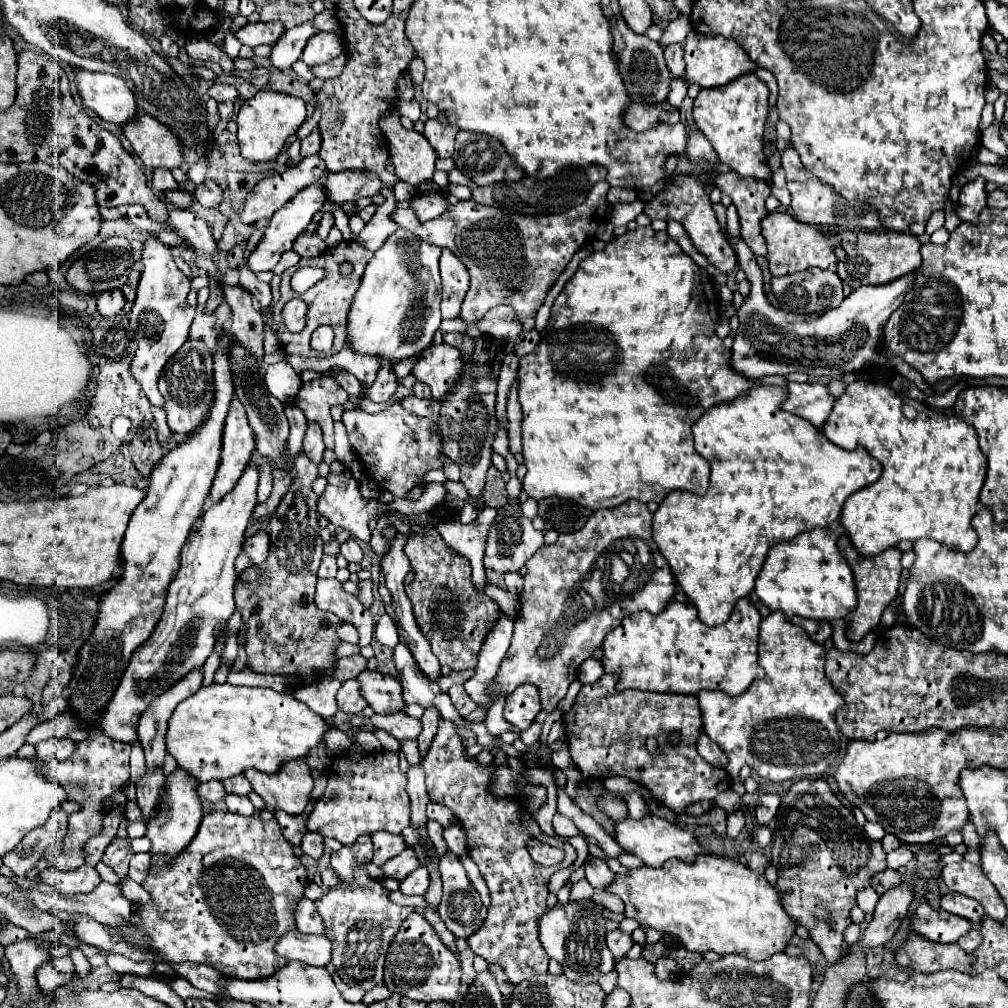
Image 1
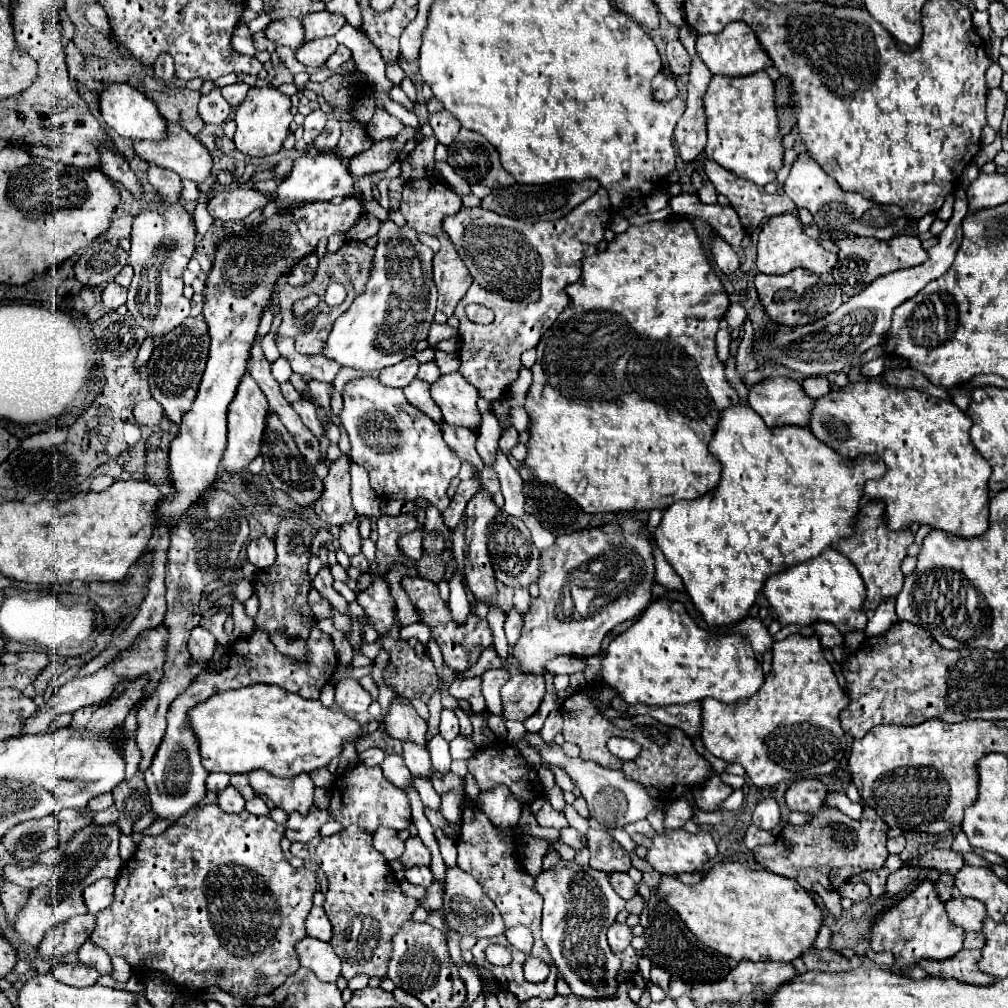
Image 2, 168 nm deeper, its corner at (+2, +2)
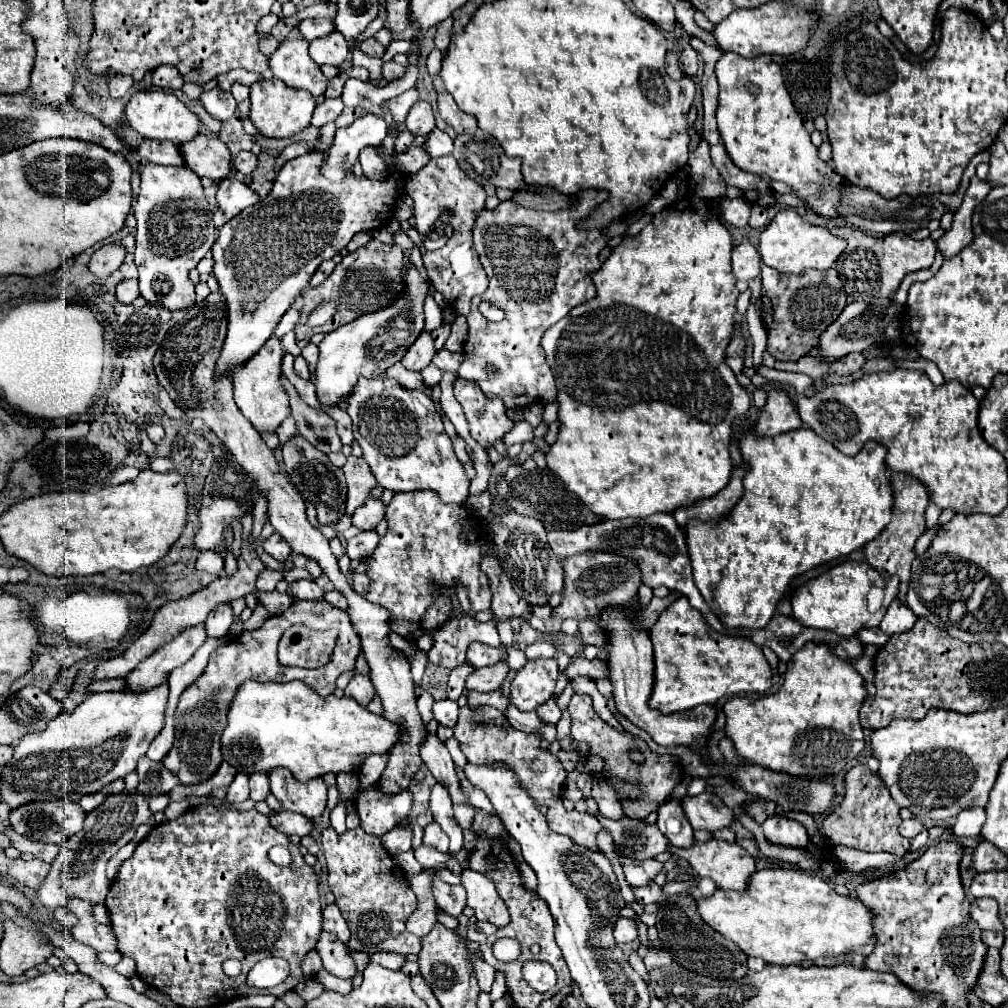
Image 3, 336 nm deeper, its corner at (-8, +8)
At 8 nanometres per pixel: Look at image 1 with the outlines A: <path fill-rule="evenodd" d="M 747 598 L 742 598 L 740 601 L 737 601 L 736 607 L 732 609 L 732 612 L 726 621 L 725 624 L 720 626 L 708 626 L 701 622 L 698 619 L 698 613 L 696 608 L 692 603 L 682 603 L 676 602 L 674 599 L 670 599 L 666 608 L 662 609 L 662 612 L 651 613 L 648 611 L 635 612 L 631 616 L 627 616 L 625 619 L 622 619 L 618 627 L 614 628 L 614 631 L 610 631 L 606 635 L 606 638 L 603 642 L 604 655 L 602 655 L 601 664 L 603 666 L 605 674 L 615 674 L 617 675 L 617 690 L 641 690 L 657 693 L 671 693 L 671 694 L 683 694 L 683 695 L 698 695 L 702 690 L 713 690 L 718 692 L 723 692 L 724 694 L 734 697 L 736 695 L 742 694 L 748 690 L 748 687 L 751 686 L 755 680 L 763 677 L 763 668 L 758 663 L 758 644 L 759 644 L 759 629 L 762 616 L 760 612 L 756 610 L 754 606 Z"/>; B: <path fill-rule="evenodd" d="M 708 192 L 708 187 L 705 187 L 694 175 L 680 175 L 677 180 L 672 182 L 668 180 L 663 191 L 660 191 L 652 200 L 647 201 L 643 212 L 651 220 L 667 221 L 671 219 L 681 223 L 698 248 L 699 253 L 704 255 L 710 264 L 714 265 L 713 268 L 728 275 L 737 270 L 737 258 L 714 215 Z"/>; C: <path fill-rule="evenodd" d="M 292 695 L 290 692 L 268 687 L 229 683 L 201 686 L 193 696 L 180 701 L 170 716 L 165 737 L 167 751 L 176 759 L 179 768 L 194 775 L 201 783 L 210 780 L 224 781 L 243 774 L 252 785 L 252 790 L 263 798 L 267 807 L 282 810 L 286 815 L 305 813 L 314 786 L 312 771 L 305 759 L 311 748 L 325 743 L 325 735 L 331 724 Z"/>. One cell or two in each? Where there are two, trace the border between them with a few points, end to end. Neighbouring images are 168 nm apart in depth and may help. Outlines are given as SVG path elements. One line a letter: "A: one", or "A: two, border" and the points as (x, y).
A: one
B: one
C: two, border (304, 760), (293, 759), (272, 774), (253, 767), (248, 767), (242, 773)

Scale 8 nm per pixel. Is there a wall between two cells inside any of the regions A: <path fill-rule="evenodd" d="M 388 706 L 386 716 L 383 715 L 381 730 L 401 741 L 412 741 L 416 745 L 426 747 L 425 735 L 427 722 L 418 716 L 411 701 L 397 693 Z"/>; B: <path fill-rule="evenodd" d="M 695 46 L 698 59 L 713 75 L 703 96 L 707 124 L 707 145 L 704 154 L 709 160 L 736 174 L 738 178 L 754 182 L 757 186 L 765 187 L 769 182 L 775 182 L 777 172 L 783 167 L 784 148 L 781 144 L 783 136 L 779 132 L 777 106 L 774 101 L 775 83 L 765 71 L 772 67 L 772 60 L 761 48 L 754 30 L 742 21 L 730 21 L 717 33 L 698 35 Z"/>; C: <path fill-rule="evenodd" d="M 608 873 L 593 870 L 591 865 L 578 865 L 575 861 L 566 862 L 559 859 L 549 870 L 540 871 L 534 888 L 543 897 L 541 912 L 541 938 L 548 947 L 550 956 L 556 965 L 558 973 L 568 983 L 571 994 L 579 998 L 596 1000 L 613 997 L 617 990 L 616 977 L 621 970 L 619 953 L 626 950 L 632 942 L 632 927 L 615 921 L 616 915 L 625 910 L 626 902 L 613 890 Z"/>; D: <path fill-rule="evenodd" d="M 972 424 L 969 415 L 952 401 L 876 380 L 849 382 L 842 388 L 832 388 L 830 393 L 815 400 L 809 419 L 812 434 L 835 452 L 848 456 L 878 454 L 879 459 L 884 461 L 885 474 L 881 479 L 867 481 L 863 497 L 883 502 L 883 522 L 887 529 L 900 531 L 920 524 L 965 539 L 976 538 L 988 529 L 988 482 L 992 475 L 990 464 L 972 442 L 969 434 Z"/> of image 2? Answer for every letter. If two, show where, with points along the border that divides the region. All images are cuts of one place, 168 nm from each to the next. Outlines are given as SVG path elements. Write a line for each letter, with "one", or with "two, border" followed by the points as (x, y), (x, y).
A: one
B: two, border (764, 71), (759, 70), (741, 76), (713, 76)
C: two, border (614, 920), (607, 928), (606, 940), (609, 947), (617, 955)
D: one

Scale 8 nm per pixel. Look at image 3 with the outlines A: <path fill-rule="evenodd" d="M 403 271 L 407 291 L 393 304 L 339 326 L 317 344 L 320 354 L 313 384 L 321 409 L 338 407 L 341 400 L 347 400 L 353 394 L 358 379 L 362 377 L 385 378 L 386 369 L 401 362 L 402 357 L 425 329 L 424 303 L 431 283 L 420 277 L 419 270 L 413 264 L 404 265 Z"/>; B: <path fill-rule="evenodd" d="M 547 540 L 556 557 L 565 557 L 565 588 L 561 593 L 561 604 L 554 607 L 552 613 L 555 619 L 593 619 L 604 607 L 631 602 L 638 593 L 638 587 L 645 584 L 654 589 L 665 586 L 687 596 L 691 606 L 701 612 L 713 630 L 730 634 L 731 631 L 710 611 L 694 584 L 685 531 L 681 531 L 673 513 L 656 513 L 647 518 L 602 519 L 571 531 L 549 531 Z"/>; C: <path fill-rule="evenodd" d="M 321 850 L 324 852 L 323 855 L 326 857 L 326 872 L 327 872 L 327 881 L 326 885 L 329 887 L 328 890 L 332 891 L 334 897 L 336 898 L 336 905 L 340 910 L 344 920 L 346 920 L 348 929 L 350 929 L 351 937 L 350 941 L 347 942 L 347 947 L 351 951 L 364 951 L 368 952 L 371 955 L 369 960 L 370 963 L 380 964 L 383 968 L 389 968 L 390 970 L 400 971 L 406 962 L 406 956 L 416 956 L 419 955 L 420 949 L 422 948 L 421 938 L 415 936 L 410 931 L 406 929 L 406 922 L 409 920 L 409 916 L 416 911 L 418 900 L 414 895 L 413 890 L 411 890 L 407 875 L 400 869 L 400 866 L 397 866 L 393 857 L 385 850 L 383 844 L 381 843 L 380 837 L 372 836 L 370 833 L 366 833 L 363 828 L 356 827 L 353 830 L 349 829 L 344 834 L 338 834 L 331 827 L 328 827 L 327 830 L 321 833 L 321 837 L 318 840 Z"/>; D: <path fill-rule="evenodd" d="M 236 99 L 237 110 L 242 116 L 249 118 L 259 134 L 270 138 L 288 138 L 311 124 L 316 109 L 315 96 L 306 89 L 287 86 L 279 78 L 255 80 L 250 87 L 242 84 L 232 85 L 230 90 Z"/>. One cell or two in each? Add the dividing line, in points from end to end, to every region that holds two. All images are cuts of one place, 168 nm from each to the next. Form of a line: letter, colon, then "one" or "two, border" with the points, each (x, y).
A: one
B: two, border (565, 557), (579, 554), (583, 551), (604, 550), (619, 553), (636, 565), (643, 583)
C: two, border (371, 955), (375, 951), (385, 950), (402, 954), (405, 957)
D: two, border (250, 87), (249, 102), (249, 117)

